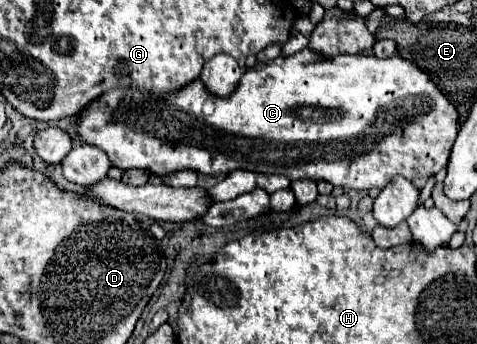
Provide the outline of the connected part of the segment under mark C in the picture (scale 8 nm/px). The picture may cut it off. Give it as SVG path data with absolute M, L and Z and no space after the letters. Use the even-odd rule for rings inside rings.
M308 47L288 59L280 55L270 63L256 63L242 75L230 99L210 95L200 79L168 97L154 97L136 89L112 89L82 111L78 125L80 137L88 145L106 151L112 165L122 171L136 167L154 175L166 175L192 169L206 175L220 175L248 169L256 173L278 173L290 181L328 179L334 187L356 191L384 189L396 175L408 181L436 175L448 165L458 131L460 115L456 105L412 61L400 55L388 59L374 55L322 59ZM210 99L214 101L214 111L206 115L202 107Z

